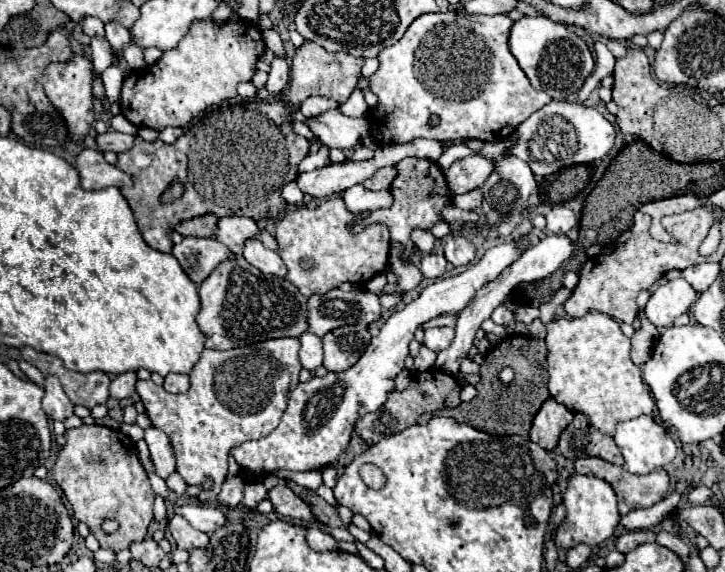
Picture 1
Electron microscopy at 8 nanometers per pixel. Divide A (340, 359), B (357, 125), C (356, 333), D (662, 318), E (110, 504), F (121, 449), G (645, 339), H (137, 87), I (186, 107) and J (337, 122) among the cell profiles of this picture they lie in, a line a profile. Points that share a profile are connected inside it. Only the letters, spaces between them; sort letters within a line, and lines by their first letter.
A C
B J
D
E F
G
H I

